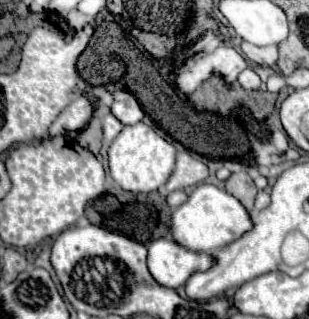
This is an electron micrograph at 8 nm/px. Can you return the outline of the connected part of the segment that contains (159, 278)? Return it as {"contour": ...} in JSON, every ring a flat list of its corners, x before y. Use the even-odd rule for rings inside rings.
{"contour":[[158,238,148,244,148,272,160,286,180,288,198,272,214,264,212,254,200,254,182,248,172,238]]}

